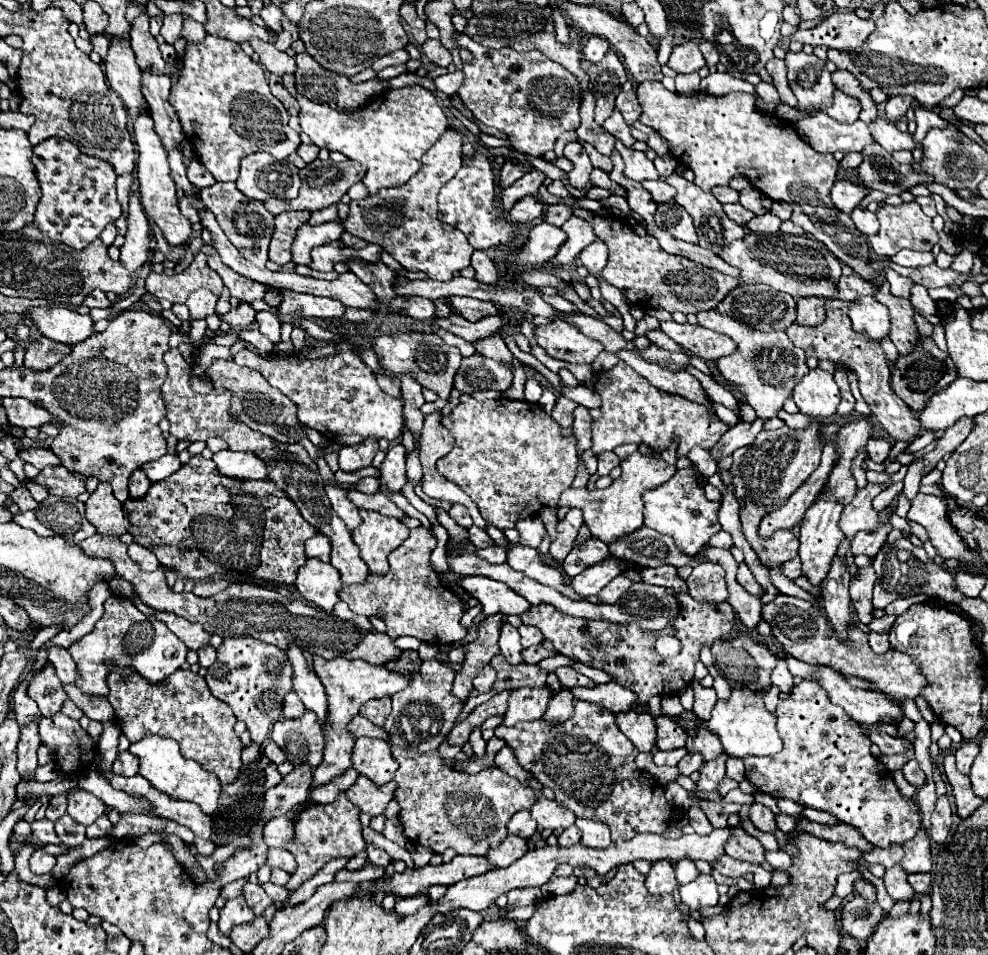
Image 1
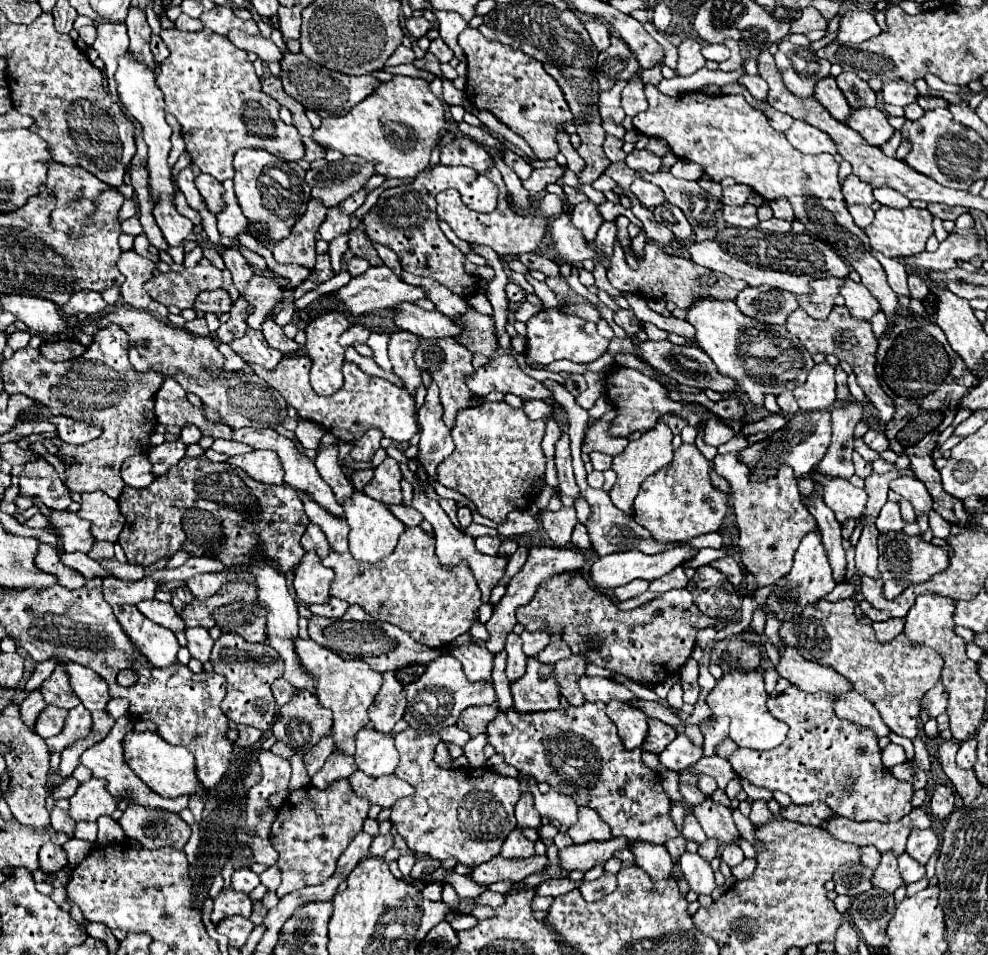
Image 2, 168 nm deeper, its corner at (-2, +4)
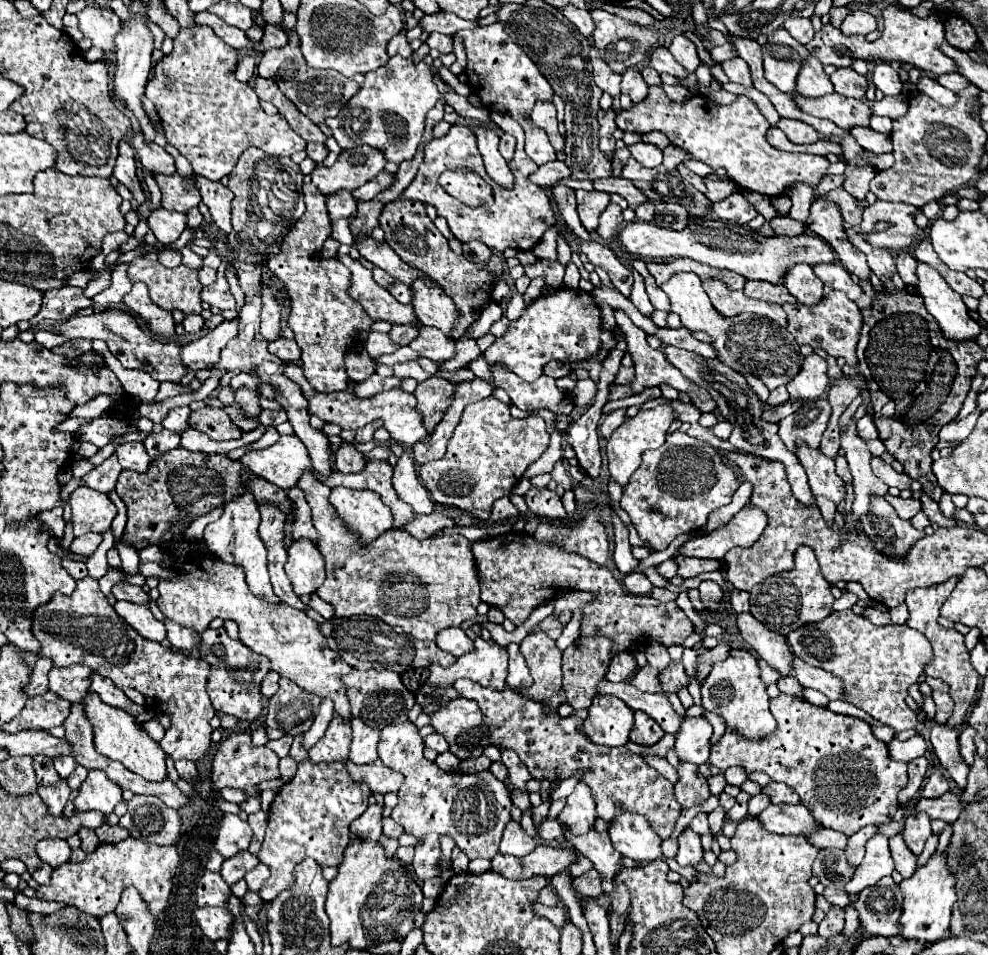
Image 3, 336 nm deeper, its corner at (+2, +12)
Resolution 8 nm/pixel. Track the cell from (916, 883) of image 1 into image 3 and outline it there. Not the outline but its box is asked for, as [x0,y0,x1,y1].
[890,837,916,877]

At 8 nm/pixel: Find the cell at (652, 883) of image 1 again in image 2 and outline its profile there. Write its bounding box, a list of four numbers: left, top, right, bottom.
[632,841,672,881]

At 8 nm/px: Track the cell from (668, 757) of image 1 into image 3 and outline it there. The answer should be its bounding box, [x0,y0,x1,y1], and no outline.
[674,717,712,765]

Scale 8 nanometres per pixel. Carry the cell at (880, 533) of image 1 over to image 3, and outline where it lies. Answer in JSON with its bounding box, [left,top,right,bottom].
[884,495,922,519]

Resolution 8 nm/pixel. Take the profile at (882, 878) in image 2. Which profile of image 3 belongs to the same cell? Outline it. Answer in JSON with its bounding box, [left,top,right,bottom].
[844,835,894,893]

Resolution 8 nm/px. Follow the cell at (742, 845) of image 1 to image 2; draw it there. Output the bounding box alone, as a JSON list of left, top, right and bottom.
[692,797,740,845]

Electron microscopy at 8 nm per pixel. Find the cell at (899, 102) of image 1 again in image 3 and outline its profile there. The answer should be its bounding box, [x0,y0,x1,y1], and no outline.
[872,63,902,95]

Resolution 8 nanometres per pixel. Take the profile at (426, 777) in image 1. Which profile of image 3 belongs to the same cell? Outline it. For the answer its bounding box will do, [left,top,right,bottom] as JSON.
[378,721,510,879]

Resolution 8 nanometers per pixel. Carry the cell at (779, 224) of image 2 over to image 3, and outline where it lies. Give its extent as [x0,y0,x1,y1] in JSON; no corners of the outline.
[770,217,810,237]

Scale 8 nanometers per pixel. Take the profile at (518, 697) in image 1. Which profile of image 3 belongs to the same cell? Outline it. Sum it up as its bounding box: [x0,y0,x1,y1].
[520,631,562,703]

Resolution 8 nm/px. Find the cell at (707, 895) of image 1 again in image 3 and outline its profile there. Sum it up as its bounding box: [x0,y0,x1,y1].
[676,829,702,865]

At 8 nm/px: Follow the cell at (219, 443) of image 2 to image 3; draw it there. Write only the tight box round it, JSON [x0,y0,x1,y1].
[250,427,278,449]

